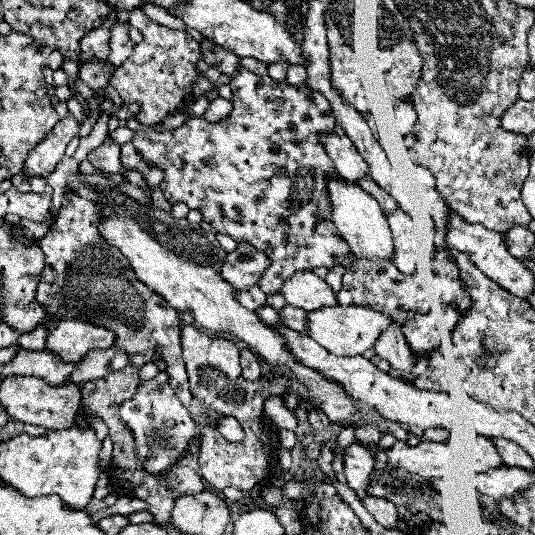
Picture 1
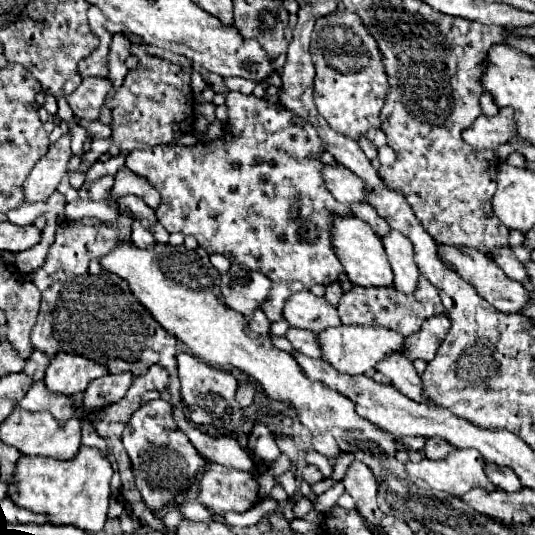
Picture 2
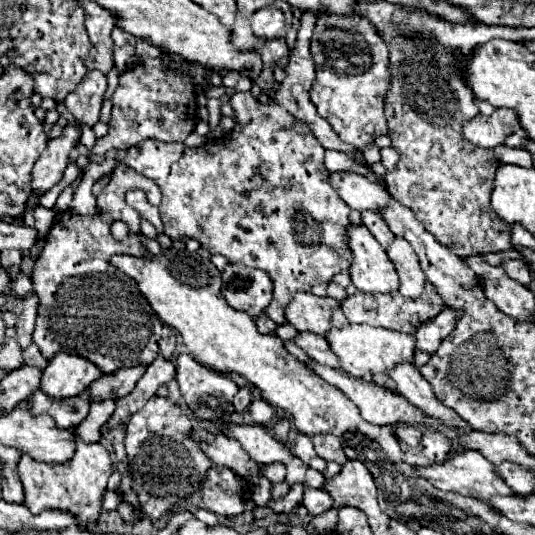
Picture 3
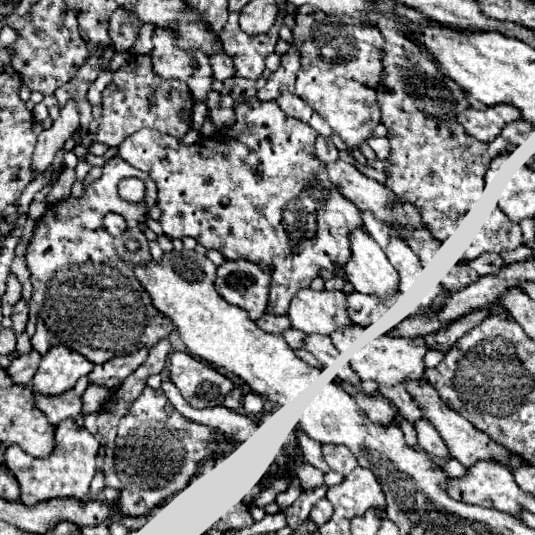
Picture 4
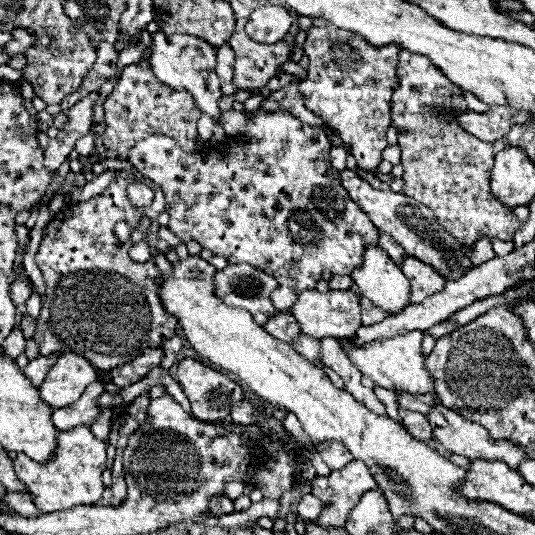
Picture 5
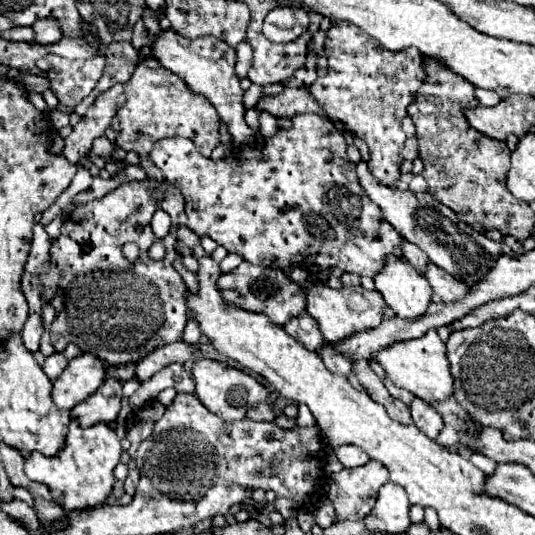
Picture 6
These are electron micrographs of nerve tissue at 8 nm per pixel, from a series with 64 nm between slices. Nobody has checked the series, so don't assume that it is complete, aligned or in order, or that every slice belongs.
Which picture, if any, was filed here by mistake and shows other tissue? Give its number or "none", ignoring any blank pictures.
none

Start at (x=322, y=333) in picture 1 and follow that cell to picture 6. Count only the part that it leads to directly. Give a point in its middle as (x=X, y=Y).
(x=420, y=366)

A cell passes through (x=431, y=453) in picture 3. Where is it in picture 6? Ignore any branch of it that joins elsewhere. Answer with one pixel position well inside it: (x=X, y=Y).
(x=429, y=420)

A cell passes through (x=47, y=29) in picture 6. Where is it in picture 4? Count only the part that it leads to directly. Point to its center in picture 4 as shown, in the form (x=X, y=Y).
(x=7, y=37)

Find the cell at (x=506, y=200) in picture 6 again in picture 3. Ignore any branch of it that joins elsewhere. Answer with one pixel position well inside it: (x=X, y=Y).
(x=447, y=183)

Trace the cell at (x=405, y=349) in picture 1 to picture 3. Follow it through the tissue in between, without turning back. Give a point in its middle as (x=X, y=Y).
(x=408, y=379)

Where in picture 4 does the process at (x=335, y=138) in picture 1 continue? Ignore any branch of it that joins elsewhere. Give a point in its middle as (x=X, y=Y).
(x=367, y=194)

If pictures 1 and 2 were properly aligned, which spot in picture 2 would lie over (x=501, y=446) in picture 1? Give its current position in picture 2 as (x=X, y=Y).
(x=483, y=461)

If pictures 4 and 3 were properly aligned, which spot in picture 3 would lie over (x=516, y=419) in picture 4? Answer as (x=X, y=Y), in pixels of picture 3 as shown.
(x=507, y=411)

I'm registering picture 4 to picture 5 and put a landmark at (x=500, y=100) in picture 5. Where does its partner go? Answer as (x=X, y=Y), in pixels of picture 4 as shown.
(x=496, y=96)

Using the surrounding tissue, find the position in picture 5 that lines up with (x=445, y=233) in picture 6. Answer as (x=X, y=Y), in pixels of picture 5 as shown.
(x=430, y=233)

